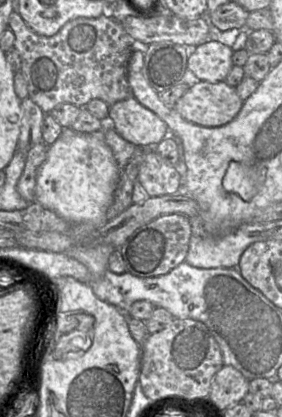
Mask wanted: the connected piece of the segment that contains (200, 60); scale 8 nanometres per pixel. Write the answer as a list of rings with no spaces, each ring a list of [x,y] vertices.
[[[207,41],[189,49],[187,68],[201,81],[218,83],[225,81],[233,67],[231,47],[218,41]]]

